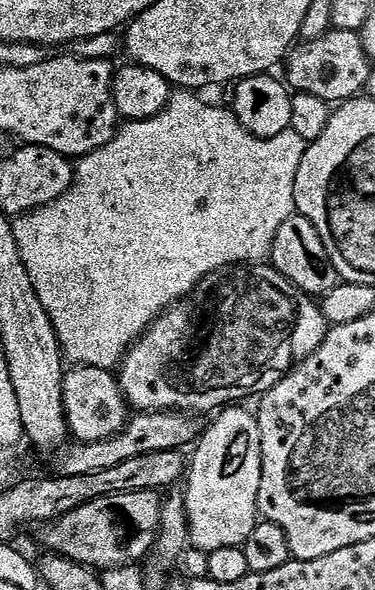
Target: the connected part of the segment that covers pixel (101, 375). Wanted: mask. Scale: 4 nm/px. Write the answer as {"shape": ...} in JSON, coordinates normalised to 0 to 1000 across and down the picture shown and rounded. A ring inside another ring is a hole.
{"shape":[[[203,619],[171,634],[171,698],[181,702],[181,731],[205,749],[269,747],[331,725],[347,712],[347,688],[320,661],[320,647],[291,627],[248,619]]]}

